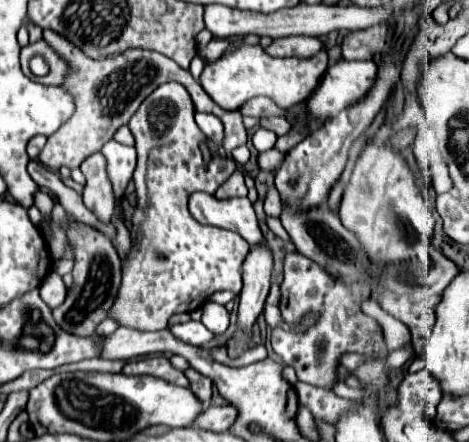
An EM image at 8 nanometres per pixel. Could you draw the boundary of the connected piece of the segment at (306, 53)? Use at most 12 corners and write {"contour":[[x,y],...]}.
{"contour":[[317,37],[273,39],[271,57],[311,57],[323,43]]}

